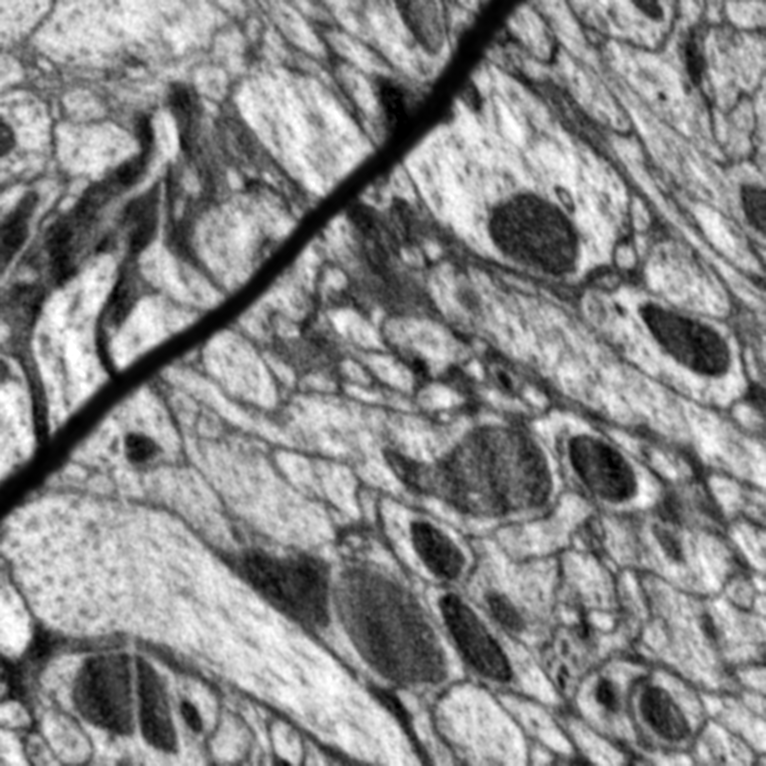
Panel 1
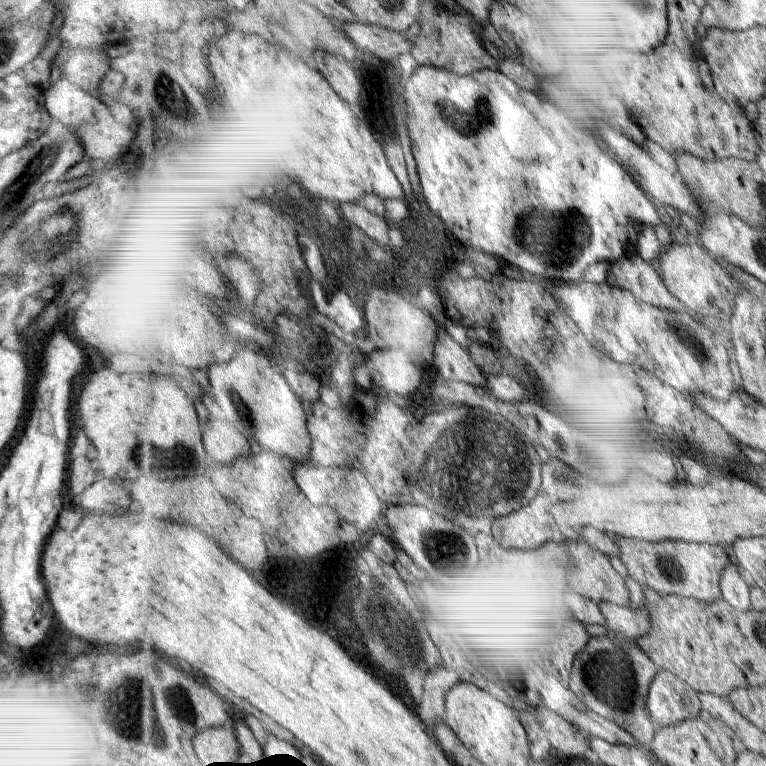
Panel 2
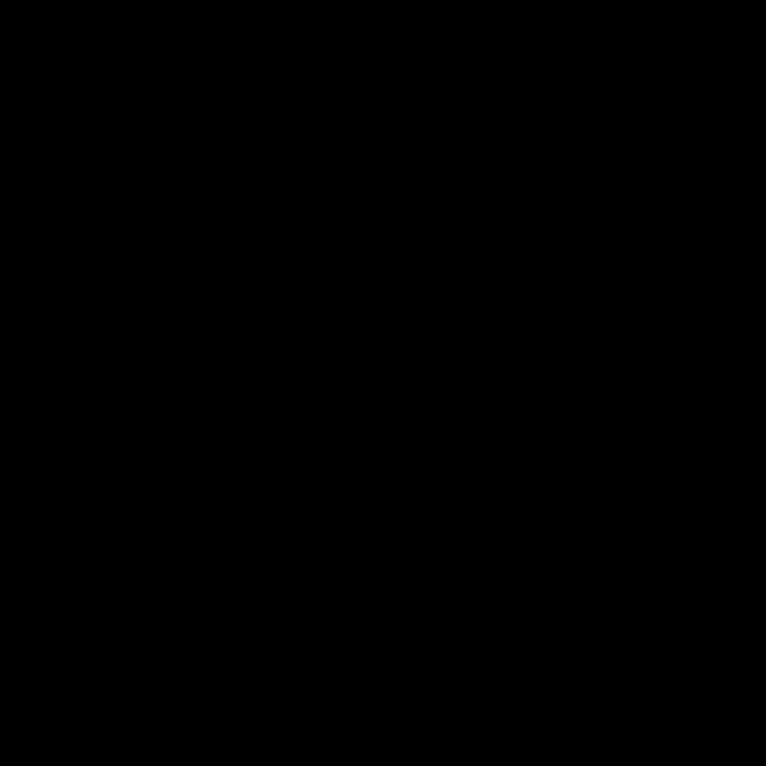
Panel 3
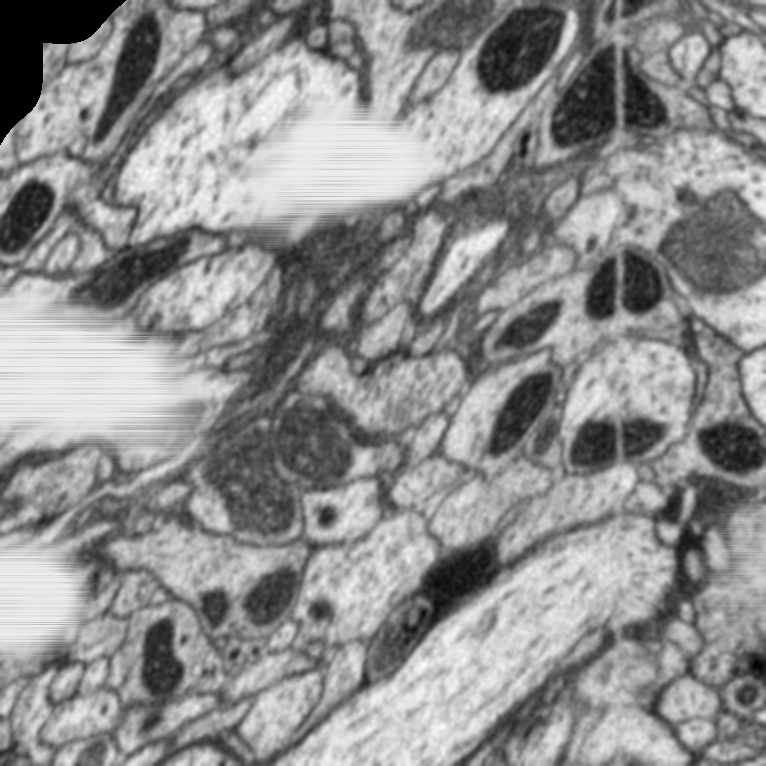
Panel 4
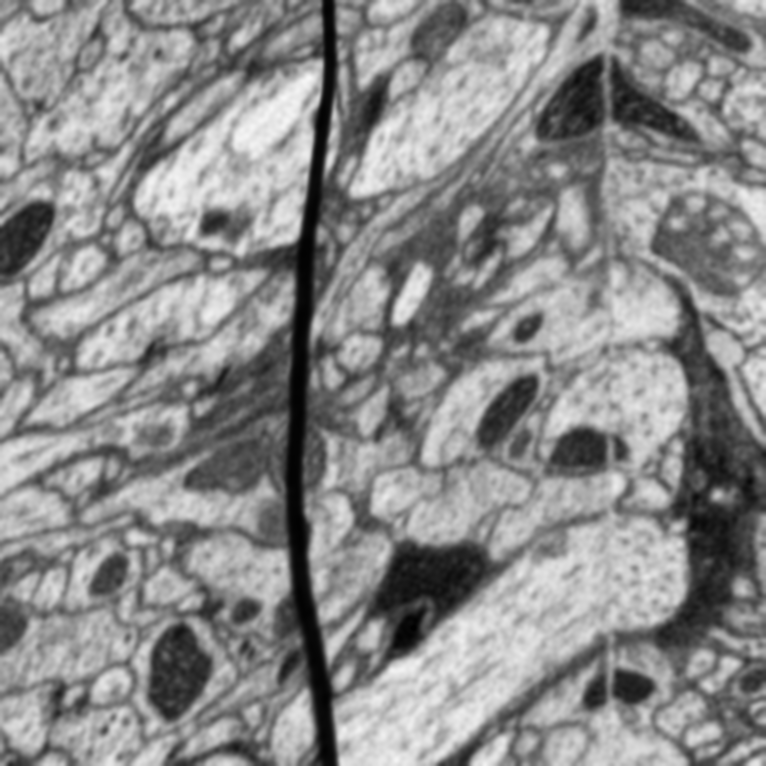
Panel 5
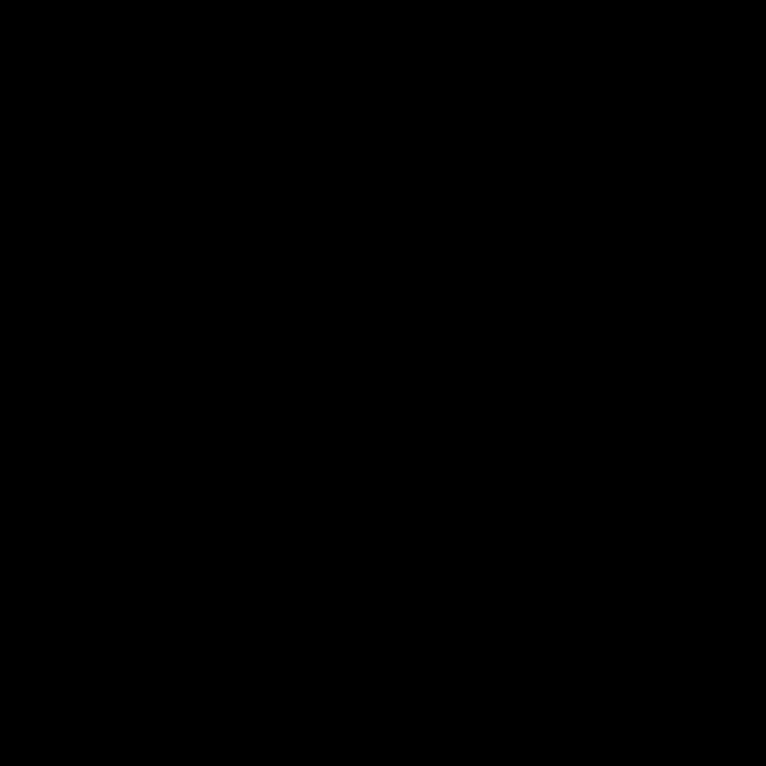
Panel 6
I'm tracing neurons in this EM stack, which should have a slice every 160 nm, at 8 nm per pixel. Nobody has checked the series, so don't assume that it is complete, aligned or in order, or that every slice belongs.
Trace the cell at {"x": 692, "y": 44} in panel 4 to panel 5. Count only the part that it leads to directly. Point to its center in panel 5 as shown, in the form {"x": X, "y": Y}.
{"x": 681, "y": 82}

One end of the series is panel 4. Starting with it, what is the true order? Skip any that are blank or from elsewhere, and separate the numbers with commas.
4, 5, 2, 1

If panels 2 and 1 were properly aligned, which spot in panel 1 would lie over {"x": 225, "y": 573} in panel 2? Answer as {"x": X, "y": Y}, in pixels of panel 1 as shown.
{"x": 208, "y": 556}

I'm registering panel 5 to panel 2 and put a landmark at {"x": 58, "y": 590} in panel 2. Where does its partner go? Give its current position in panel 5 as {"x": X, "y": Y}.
{"x": 698, "y": 590}

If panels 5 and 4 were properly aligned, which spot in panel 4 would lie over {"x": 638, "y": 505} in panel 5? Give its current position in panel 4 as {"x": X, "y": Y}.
{"x": 647, "y": 505}

